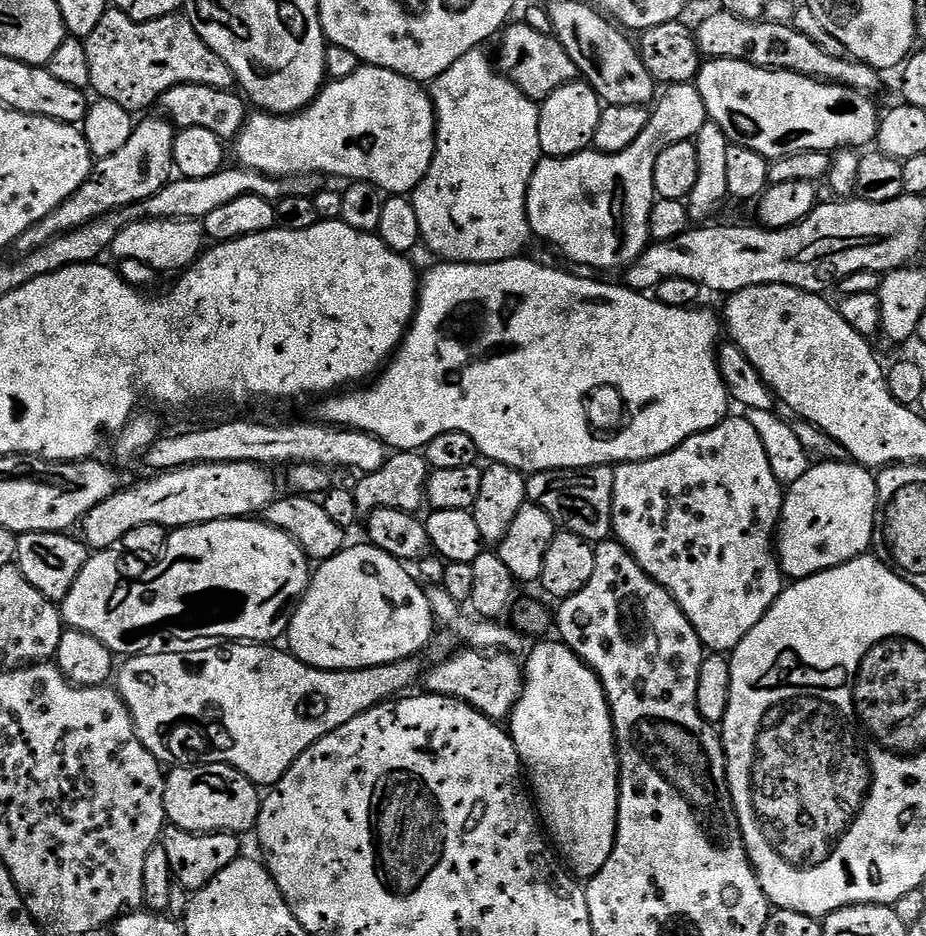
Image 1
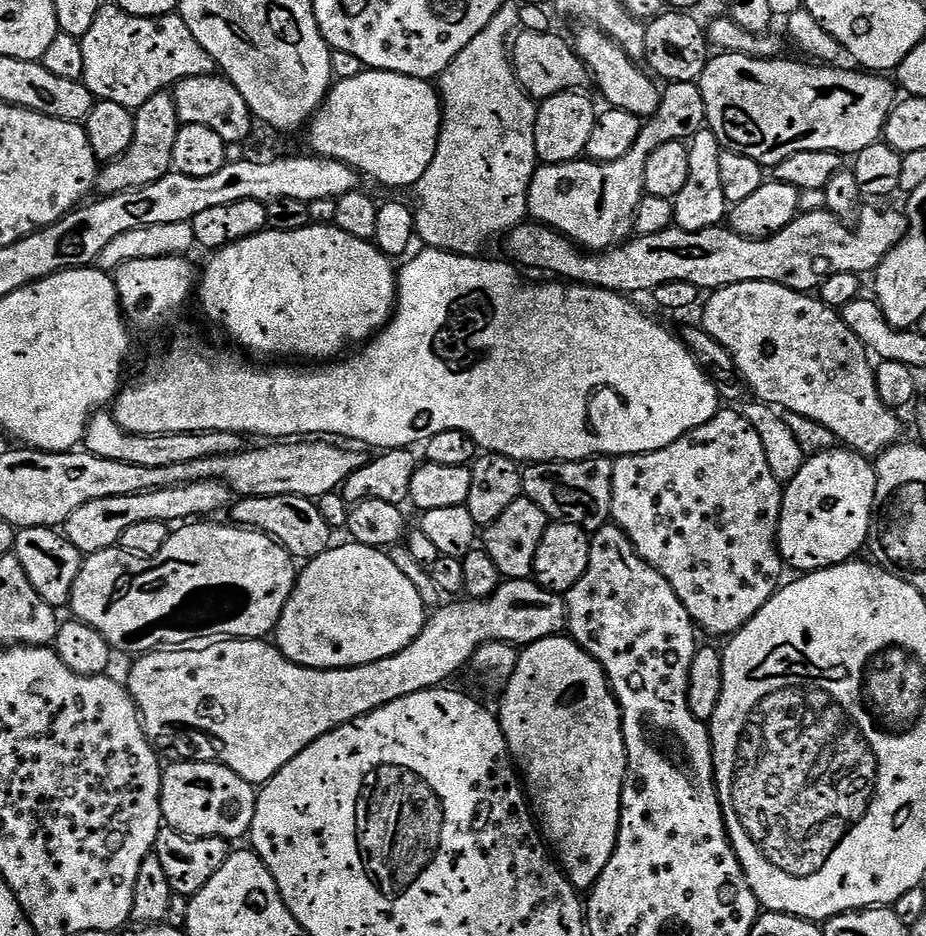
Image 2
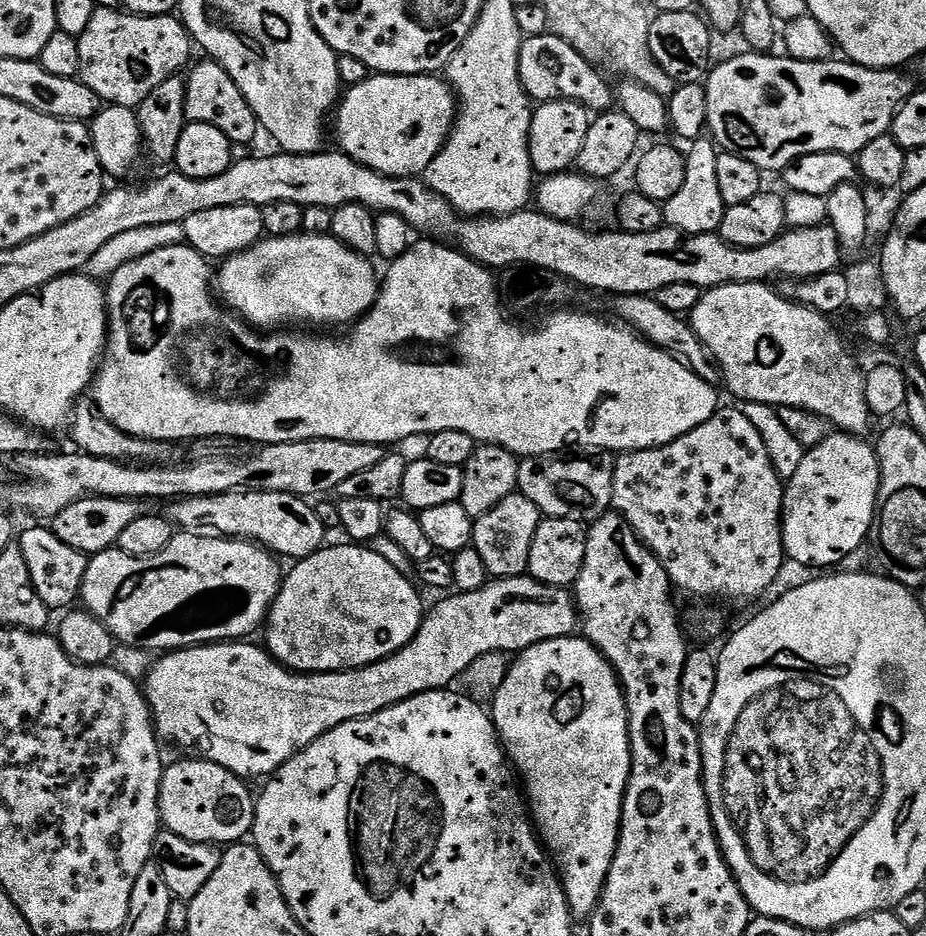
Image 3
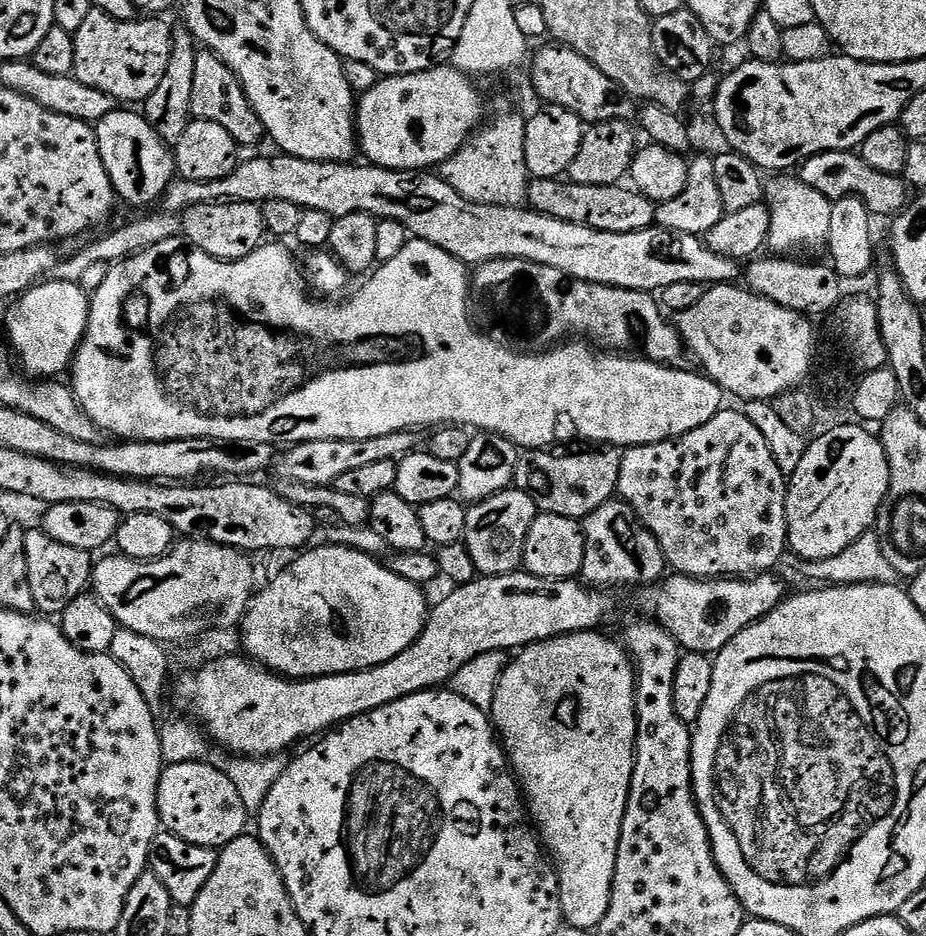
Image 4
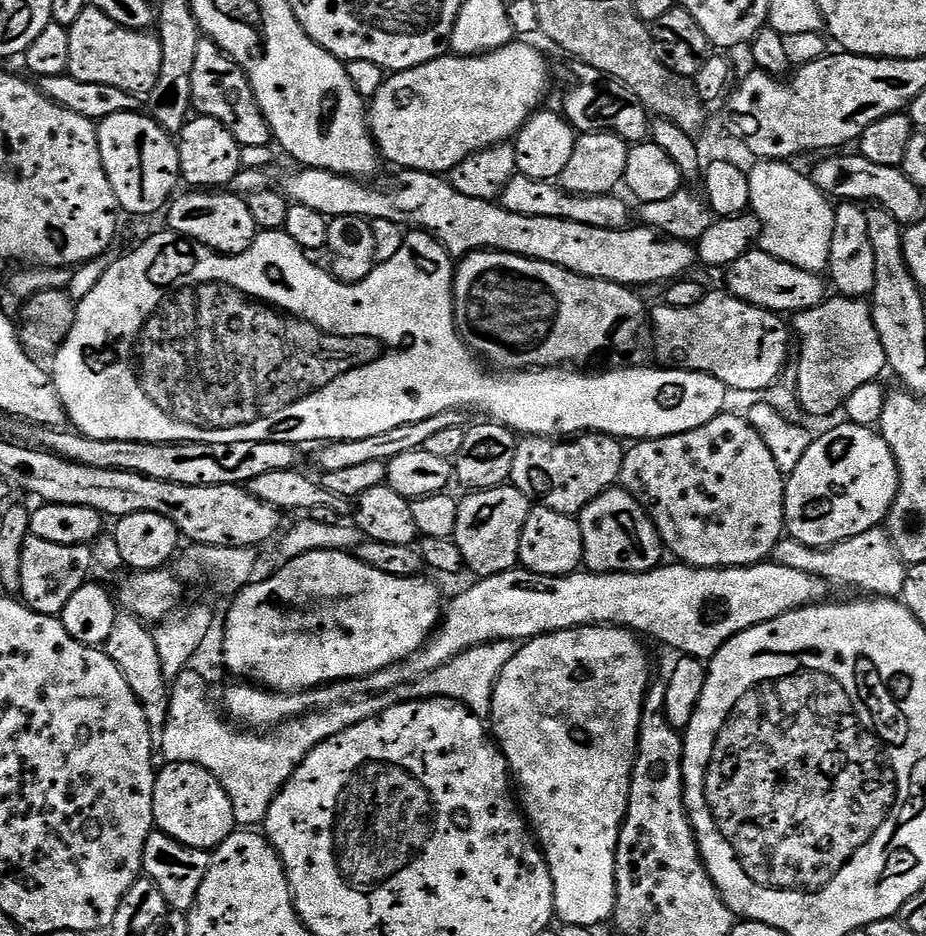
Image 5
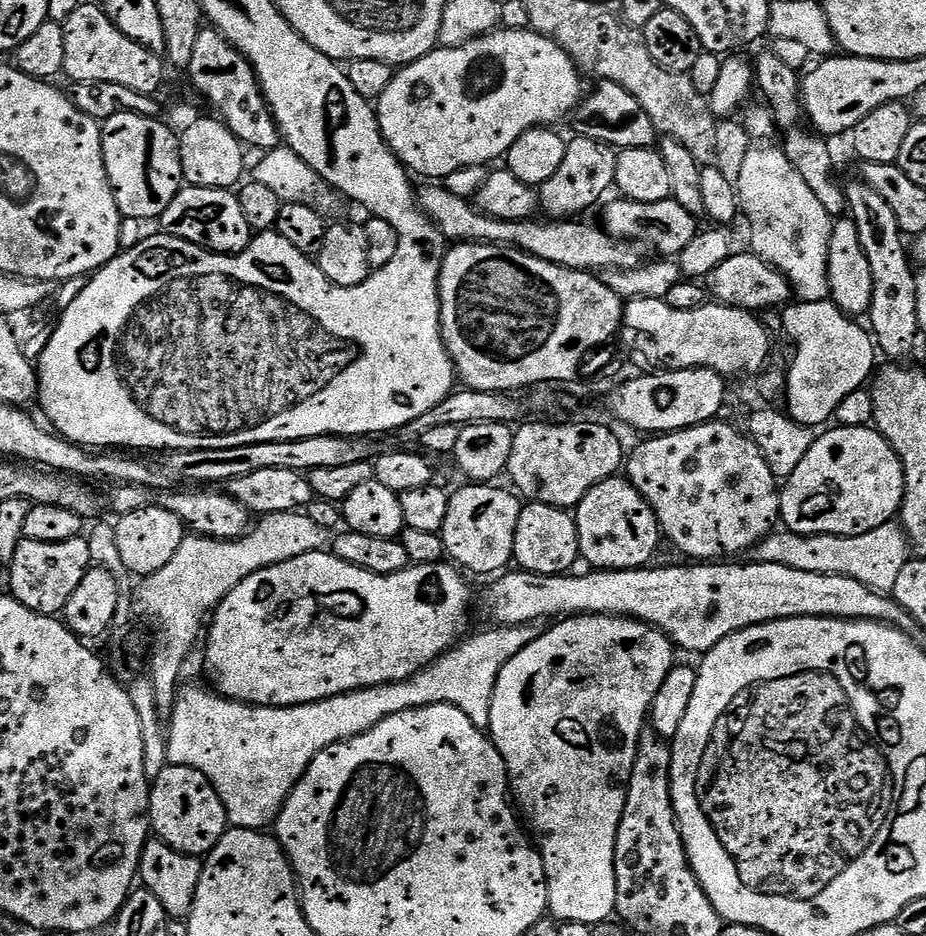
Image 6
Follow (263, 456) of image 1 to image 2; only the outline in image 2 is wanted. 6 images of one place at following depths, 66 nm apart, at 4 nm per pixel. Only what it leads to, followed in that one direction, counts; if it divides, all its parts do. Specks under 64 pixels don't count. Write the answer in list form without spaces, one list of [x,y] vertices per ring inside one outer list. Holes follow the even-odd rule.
[[[108,410],[92,413],[91,418],[88,419],[88,428],[84,431],[82,444],[87,451],[93,452],[98,458],[130,462],[130,466],[146,466],[150,470],[158,466],[174,466],[178,462],[195,462],[197,458],[229,456],[235,452],[245,451],[246,448],[246,440],[241,433],[226,430],[150,434],[149,436],[125,432],[122,425],[116,421],[115,415]]]

